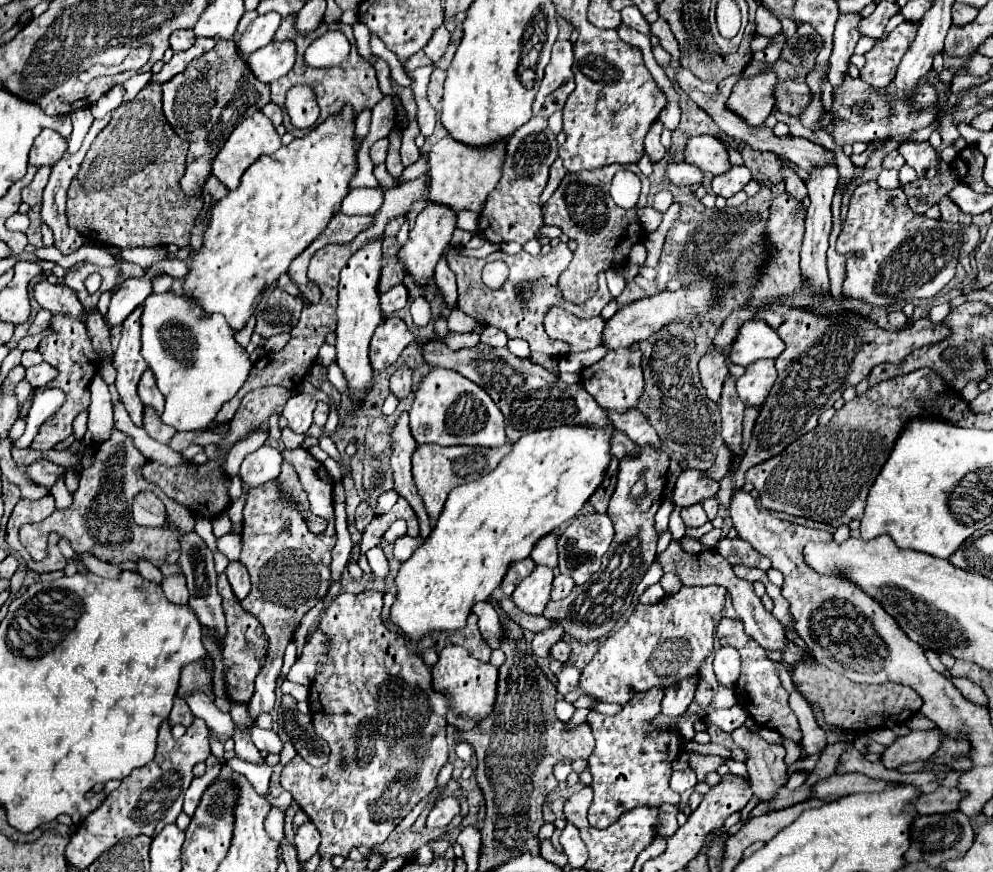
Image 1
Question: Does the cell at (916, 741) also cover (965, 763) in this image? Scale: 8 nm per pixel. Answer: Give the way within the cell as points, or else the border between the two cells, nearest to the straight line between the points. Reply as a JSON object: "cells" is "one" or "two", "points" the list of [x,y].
{"cells":"two","points":[[929,760],[930,757],[941,747],[941,744],[943,743],[943,738],[948,737]]}

